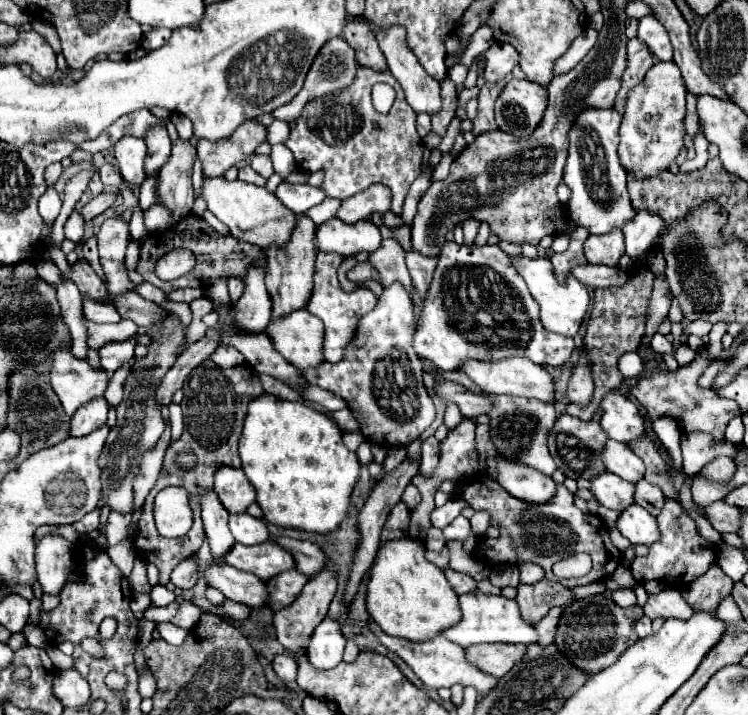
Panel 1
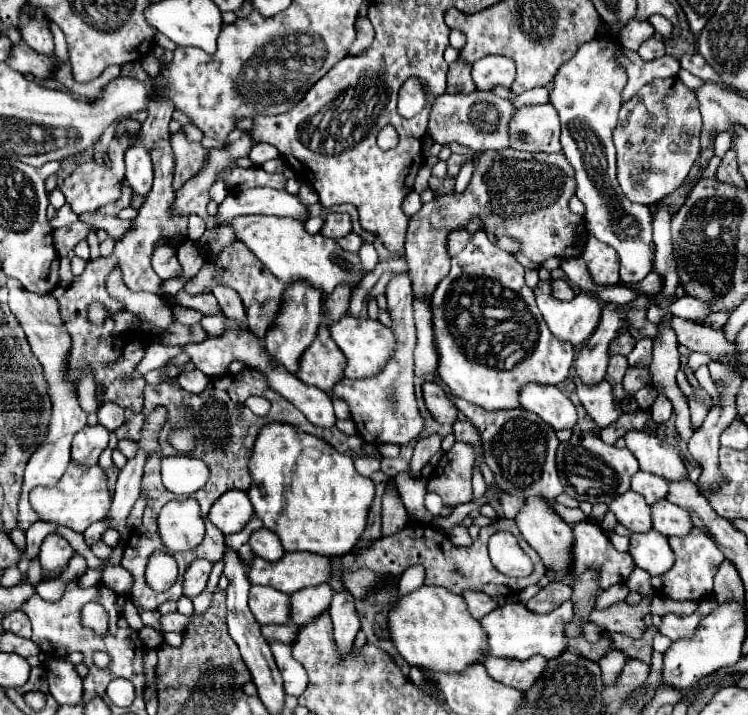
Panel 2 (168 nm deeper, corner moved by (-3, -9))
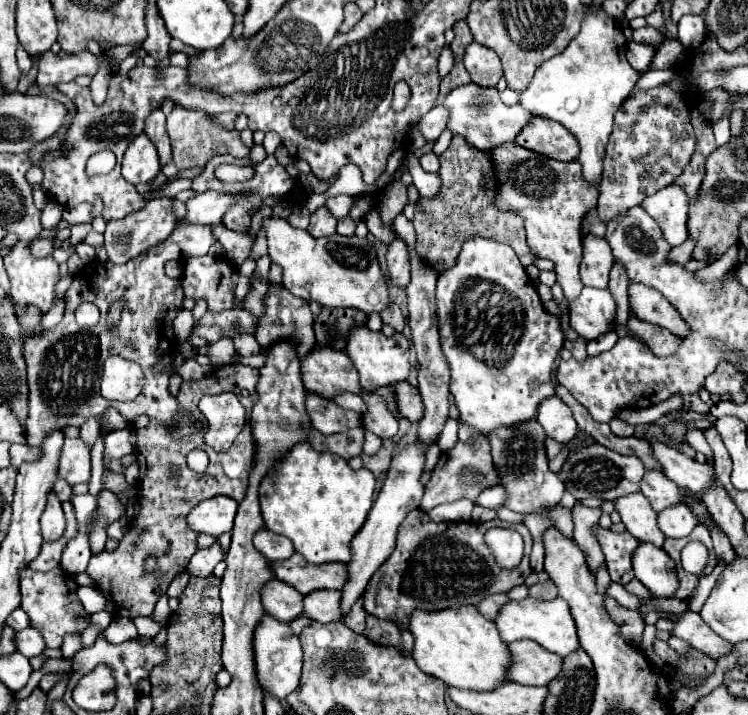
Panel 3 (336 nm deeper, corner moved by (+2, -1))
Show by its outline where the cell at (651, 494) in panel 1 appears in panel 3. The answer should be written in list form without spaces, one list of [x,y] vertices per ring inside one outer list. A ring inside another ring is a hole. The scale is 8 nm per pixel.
[[[676,505],[670,509],[664,509],[662,513],[658,513],[658,527],[666,537],[672,539],[684,539],[692,533],[692,529],[698,525],[698,519],[688,513],[686,505]]]

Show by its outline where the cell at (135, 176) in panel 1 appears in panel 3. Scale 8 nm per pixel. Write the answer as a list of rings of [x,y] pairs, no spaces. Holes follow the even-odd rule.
[[[146,133],[138,135],[124,153],[124,161],[122,161],[124,179],[130,181],[132,185],[152,181],[162,169],[158,159],[160,159],[158,151],[148,139],[148,135]]]

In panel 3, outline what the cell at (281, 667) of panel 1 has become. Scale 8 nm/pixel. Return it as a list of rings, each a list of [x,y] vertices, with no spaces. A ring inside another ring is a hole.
[[[264,613],[260,625],[256,625],[252,645],[256,653],[256,677],[258,677],[258,685],[262,687],[262,693],[264,695],[268,693],[276,699],[286,699],[300,681],[300,671],[302,671],[300,639],[292,633],[288,623],[276,621],[274,617],[268,617],[268,613]]]

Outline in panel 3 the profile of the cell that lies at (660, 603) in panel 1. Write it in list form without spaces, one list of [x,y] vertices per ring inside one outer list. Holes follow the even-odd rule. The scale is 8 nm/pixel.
[[[694,611],[682,613],[682,619],[678,623],[674,623],[674,633],[672,635],[688,641],[694,649],[702,651],[704,655],[708,655],[712,659],[720,659],[720,657],[724,657],[724,655],[728,655],[732,651],[732,643],[718,637],[702,621],[702,617],[698,613],[694,613]]]

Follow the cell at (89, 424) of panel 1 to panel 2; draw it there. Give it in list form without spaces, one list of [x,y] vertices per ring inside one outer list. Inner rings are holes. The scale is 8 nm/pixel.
[[[101,423],[85,425],[85,429],[81,429],[73,439],[71,457],[81,465],[93,465],[97,463],[99,455],[107,449],[107,443],[109,431]]]

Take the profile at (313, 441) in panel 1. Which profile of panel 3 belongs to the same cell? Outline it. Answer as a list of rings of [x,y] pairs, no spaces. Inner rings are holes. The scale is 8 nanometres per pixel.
[[[296,445],[280,459],[260,485],[262,517],[270,531],[288,537],[296,551],[312,565],[348,563],[350,541],[364,525],[374,503],[374,475],[368,469],[350,469],[346,459],[316,453],[310,445]]]

